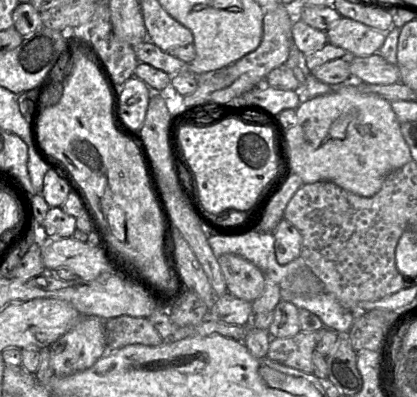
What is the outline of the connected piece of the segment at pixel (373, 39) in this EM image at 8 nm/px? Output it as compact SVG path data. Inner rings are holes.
M341 17L326 34L328 43L343 48L353 56L377 53L386 38L384 32L347 17Z

